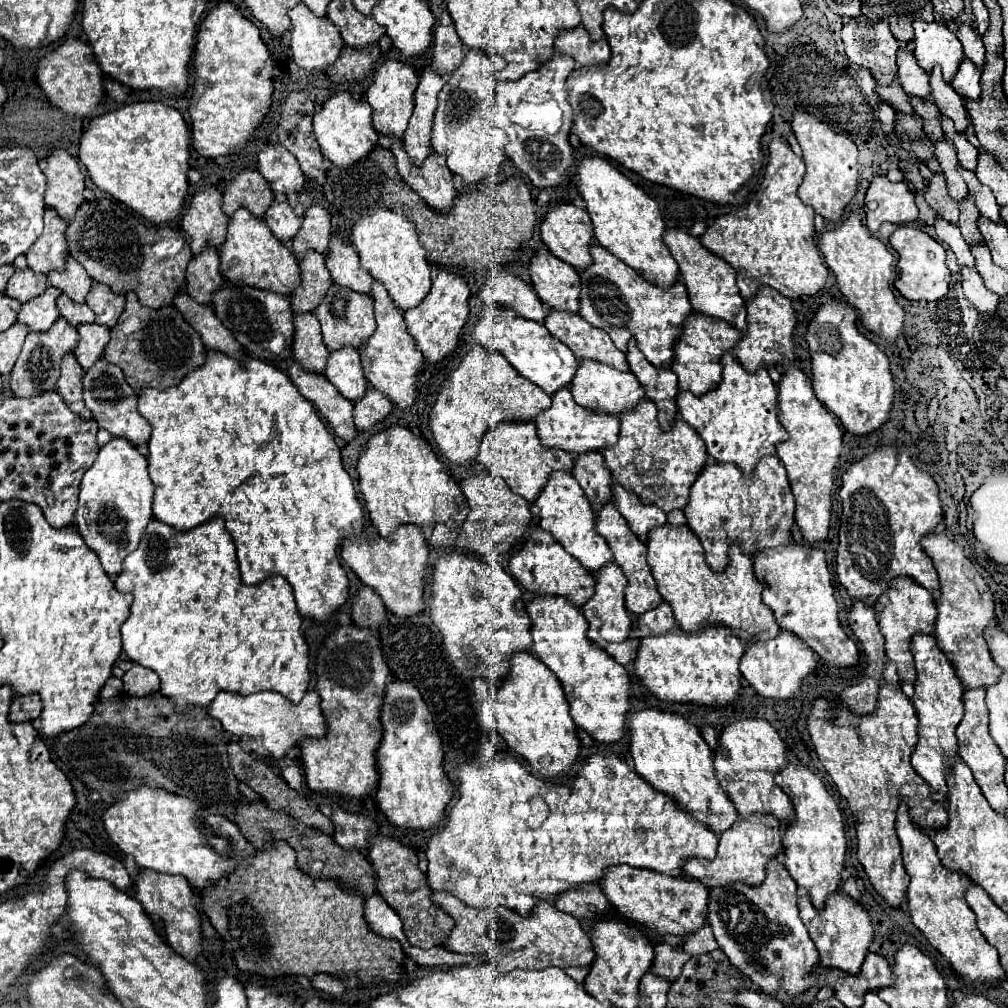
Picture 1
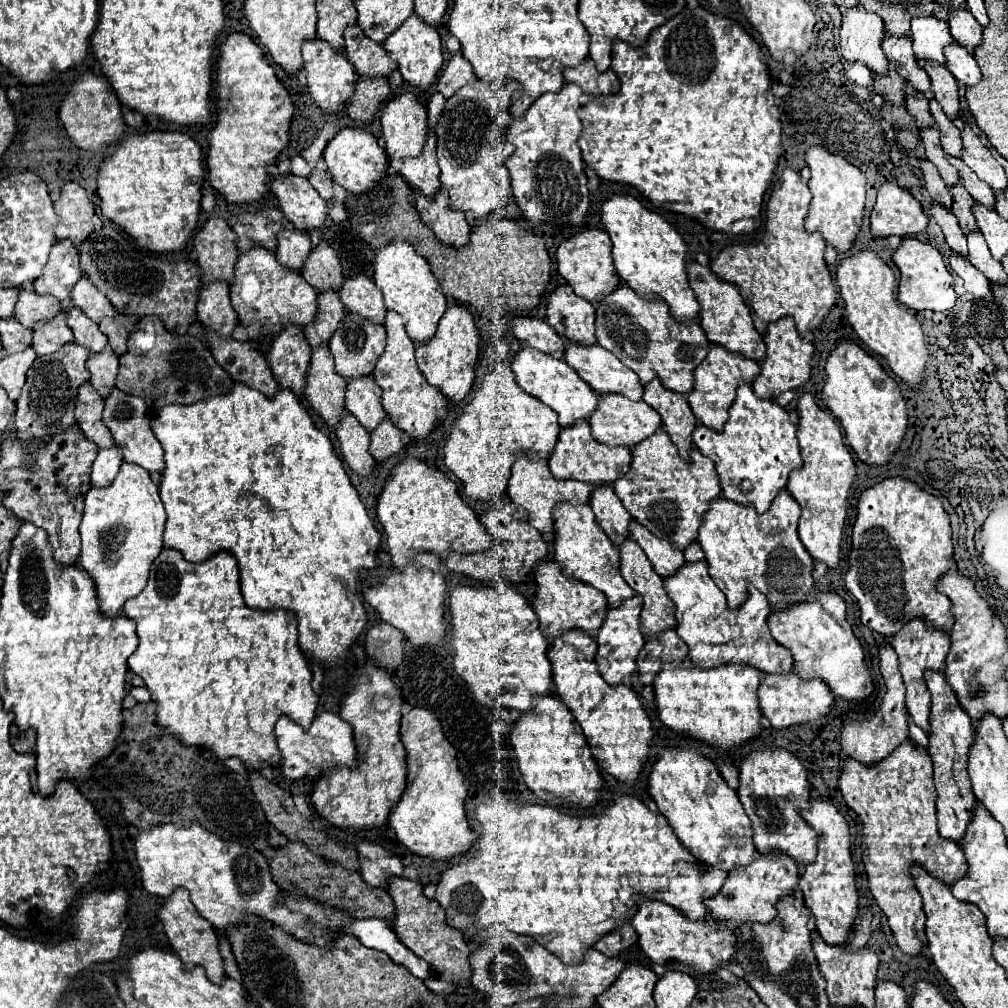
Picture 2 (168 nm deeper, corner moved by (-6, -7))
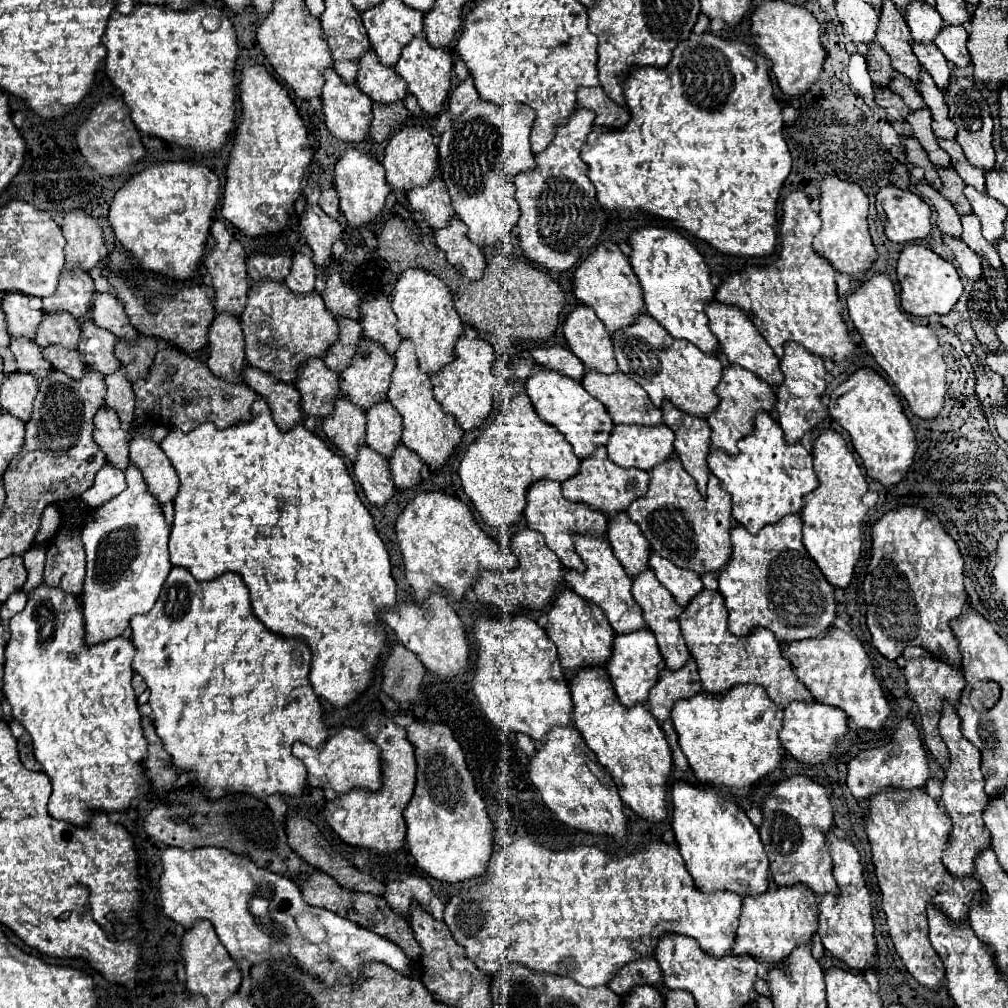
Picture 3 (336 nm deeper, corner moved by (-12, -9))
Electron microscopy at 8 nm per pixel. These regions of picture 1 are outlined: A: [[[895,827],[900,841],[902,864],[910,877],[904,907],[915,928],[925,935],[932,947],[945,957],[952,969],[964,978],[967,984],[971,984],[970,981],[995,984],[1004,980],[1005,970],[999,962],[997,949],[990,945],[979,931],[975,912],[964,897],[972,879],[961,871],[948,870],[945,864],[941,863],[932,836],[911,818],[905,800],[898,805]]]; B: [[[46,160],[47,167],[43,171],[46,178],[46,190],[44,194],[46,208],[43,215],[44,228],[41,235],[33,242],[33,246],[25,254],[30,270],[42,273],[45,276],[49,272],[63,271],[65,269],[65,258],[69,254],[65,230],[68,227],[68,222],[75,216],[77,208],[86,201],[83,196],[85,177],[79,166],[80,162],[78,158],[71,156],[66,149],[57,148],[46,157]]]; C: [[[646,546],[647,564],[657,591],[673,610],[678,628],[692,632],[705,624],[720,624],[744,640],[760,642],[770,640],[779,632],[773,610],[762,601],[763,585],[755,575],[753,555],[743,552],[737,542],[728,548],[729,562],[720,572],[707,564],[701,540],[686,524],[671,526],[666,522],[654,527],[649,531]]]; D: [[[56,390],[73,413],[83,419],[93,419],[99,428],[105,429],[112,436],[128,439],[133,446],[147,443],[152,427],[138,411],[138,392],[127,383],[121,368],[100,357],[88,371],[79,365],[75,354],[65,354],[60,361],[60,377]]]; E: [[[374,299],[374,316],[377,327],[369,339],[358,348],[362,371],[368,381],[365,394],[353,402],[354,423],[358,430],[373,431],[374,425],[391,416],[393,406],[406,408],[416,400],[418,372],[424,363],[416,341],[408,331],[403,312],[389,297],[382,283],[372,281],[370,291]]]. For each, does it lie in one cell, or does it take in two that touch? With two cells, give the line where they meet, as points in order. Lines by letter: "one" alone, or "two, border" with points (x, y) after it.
A: one
B: two, border (46, 207), (51, 207), (67, 222)
C: one
D: two, border (84, 371), (81, 380), (82, 398), (92, 418)
E: two, border (369, 385), (380, 390), (393, 405)

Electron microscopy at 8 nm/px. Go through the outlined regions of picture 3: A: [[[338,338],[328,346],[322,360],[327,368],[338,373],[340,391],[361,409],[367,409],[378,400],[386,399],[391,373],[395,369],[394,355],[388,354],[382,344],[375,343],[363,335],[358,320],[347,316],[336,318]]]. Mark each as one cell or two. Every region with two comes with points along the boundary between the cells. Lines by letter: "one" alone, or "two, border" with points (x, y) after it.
A: two, border (362, 334), (357, 340), (353, 355), (348, 364), (338, 373)

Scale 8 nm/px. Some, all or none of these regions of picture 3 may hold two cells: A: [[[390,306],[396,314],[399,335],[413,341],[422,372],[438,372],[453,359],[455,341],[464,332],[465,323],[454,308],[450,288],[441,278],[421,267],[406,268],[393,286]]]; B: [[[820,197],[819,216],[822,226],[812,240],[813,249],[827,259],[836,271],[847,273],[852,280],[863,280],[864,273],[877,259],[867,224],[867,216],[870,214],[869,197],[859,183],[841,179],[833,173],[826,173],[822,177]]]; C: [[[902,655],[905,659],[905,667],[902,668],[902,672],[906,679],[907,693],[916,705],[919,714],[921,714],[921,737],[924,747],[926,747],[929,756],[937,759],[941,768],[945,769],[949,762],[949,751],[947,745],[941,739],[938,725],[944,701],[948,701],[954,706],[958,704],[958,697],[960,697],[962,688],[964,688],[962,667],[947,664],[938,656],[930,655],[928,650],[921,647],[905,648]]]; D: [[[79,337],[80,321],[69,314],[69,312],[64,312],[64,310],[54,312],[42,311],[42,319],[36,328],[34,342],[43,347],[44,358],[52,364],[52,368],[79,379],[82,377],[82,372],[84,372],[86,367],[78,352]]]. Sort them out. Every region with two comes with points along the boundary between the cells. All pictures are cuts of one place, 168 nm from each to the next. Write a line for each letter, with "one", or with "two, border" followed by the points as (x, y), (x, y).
A: one
B: one
C: one
D: two, border (43, 347), (49, 343), (61, 343), (66, 347), (77, 349)

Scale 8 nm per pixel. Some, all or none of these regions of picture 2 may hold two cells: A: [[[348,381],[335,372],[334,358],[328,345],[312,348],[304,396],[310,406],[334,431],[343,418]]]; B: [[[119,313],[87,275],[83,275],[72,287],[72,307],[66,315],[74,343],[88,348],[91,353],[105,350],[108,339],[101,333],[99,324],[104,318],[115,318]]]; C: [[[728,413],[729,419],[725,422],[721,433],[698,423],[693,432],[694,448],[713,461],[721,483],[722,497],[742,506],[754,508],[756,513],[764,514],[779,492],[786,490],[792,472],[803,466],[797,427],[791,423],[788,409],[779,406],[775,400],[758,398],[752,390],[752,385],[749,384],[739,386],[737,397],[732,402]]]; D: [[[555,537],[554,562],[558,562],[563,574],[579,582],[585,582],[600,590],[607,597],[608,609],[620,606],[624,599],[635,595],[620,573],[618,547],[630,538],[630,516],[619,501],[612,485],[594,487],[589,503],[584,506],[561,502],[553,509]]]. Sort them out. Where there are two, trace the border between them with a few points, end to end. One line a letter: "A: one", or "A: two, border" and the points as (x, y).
A: one
B: two, border (72, 307), (78, 307), (98, 325)
C: one
D: two, border (589, 503), (596, 523), (608, 539), (617, 547)

